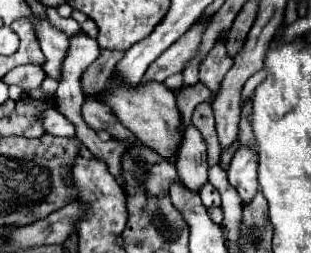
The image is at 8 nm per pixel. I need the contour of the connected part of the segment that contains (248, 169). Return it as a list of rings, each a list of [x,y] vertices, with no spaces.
[[[239,146],[229,166],[229,184],[237,190],[241,204],[249,204],[259,190],[257,152],[251,146]]]

